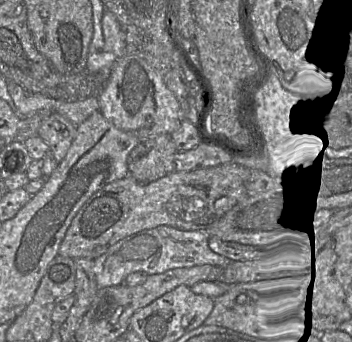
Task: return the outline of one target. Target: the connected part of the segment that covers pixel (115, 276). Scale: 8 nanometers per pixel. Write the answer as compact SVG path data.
M168 225L146 229L129 235L94 260L93 271L98 289L123 284L133 272L145 272L148 275L163 273L167 270L196 265L214 265L224 267L231 260L209 247L208 230L181 230Z

